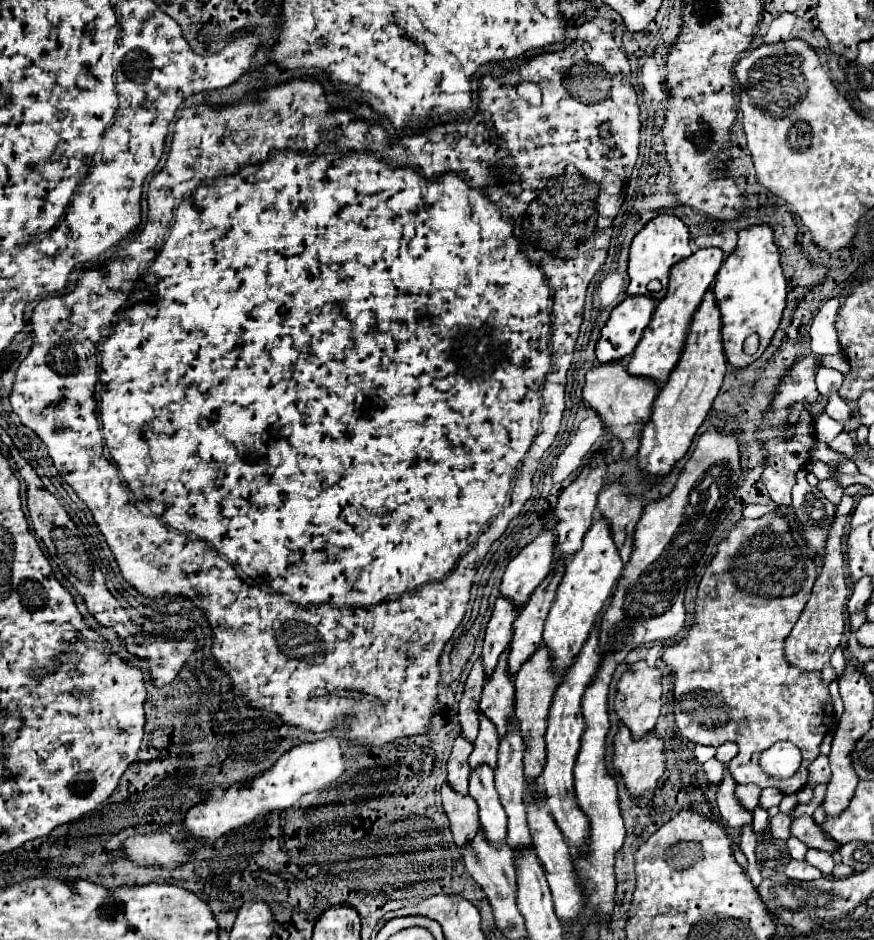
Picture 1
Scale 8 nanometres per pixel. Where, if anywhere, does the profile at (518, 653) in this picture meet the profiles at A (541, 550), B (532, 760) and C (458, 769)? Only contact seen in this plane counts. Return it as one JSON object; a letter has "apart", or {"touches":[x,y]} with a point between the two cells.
{"A":{"touches":[534,590]},"B":{"touches":[527,659]},"C":"apart"}

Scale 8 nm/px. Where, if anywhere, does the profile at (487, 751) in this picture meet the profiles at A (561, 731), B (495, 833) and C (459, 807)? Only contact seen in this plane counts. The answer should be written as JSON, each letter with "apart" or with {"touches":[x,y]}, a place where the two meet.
{"A":"apart","B":{"touches":[483,765]},"C":"apart"}

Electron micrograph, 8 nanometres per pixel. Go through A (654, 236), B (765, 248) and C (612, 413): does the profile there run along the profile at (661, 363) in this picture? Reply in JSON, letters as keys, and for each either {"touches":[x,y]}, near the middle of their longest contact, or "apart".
{"A":{"touches":[669,273]},"B":{"touches":[716,273]},"C":{"touches":[640,376]}}

